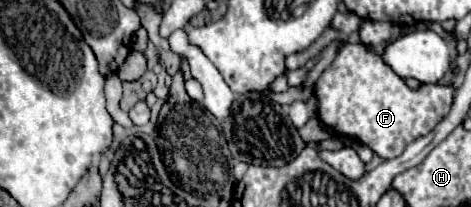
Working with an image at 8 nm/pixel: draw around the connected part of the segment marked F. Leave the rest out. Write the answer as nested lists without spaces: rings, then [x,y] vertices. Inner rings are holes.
[[[343,42],[337,48],[337,56],[331,66],[319,76],[315,84],[315,96],[319,102],[317,116],[331,130],[333,136],[337,134],[343,138],[355,138],[361,144],[369,146],[383,160],[391,160],[403,154],[407,144],[411,144],[413,140],[427,136],[449,114],[455,98],[455,88],[449,84],[423,84],[419,88],[411,88],[381,60],[379,54],[371,52],[363,44]]]

